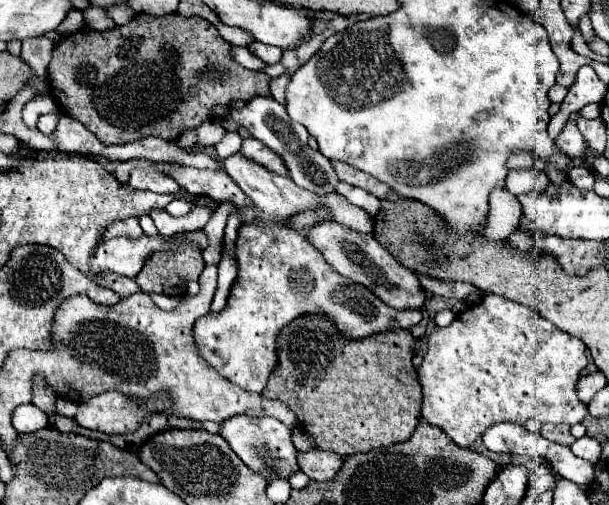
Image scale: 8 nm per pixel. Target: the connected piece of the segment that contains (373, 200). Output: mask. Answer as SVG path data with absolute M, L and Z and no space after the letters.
M339 183L339 185L337 185L337 193L339 193L339 195L343 195L349 203L353 203L353 205L357 205L357 207L365 209L371 217L375 217L375 215L377 215L379 199L377 199L377 197L373 197L371 193L363 191L363 189L359 189L359 187L353 187L353 185L349 185L349 183Z

